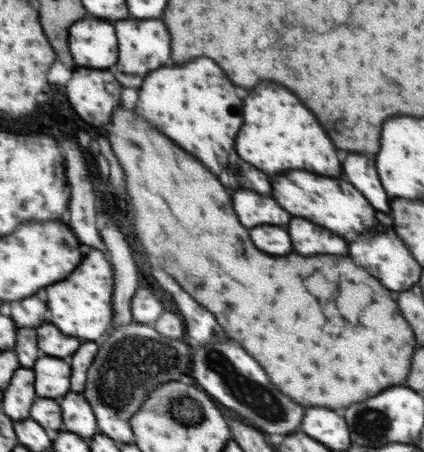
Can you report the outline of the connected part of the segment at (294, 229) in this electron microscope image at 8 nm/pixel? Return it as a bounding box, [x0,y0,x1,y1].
[288,217,348,255]

